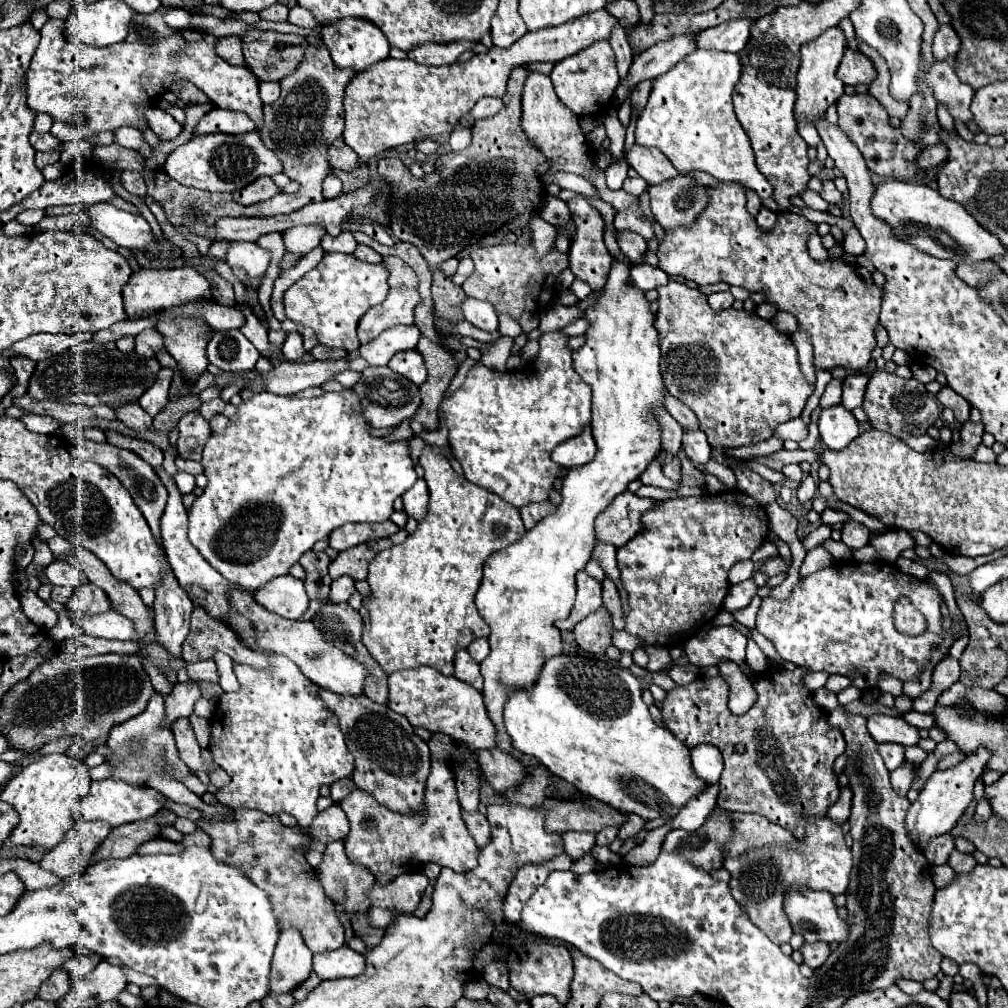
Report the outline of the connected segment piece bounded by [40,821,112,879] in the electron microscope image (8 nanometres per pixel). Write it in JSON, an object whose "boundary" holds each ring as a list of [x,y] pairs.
{"boundary":[[[74,821],[56,849],[50,849],[40,859],[40,867],[52,871],[62,879],[80,873],[82,869],[90,867],[92,853],[110,831],[112,829],[108,829],[104,821]]]}

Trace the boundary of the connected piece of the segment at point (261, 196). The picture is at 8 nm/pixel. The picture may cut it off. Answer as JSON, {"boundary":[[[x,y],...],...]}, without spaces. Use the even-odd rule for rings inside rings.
{"boundary":[[[264,177],[264,179],[256,179],[256,183],[250,183],[248,187],[240,189],[232,195],[242,205],[254,205],[254,203],[260,203],[260,201],[274,197],[278,191],[280,189],[274,185],[274,181],[270,177]]]}

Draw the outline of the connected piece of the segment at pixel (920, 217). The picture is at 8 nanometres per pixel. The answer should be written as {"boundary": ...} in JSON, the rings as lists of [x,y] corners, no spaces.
{"boundary":[[[900,179],[882,181],[876,185],[870,207],[878,219],[890,225],[890,229],[900,241],[910,243],[918,251],[924,251],[932,257],[972,265],[1002,255],[1006,251],[1004,245],[994,235],[990,235],[982,225],[978,225],[968,215],[968,211],[964,211],[964,207],[960,207],[960,203],[944,199],[938,191],[930,189],[924,183],[912,183]]]}

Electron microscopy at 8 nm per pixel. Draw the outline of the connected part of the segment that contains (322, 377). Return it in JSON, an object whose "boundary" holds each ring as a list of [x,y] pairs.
{"boundary":[[[280,361],[266,373],[260,373],[266,391],[276,395],[294,395],[308,387],[330,381],[338,371],[348,369],[348,361]]]}

